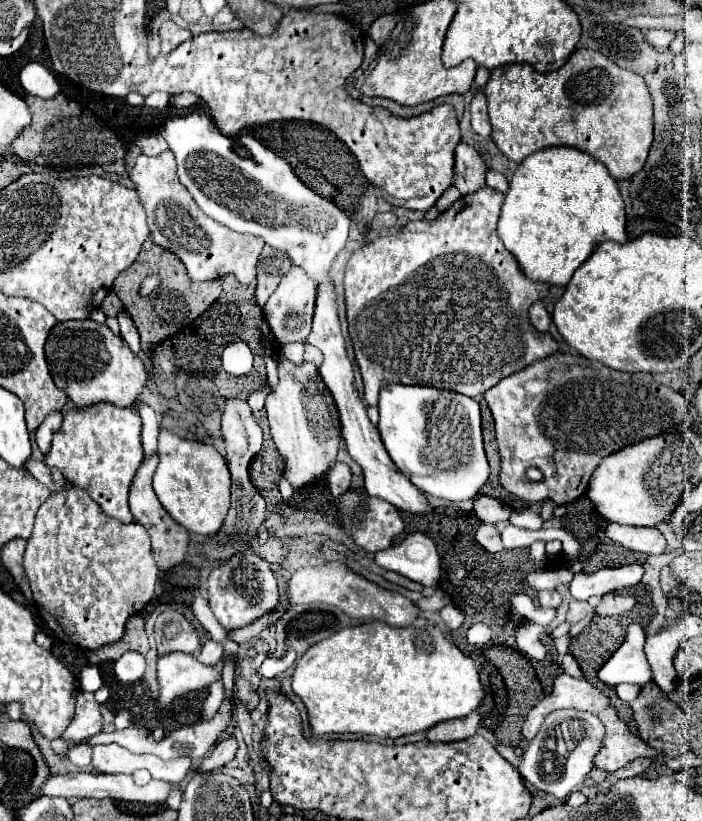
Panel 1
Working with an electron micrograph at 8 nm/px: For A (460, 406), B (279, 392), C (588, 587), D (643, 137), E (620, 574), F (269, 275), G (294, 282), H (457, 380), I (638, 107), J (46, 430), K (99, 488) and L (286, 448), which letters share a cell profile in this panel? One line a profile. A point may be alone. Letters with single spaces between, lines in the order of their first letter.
A
B L
C E
D I
F
G
H
J
K

